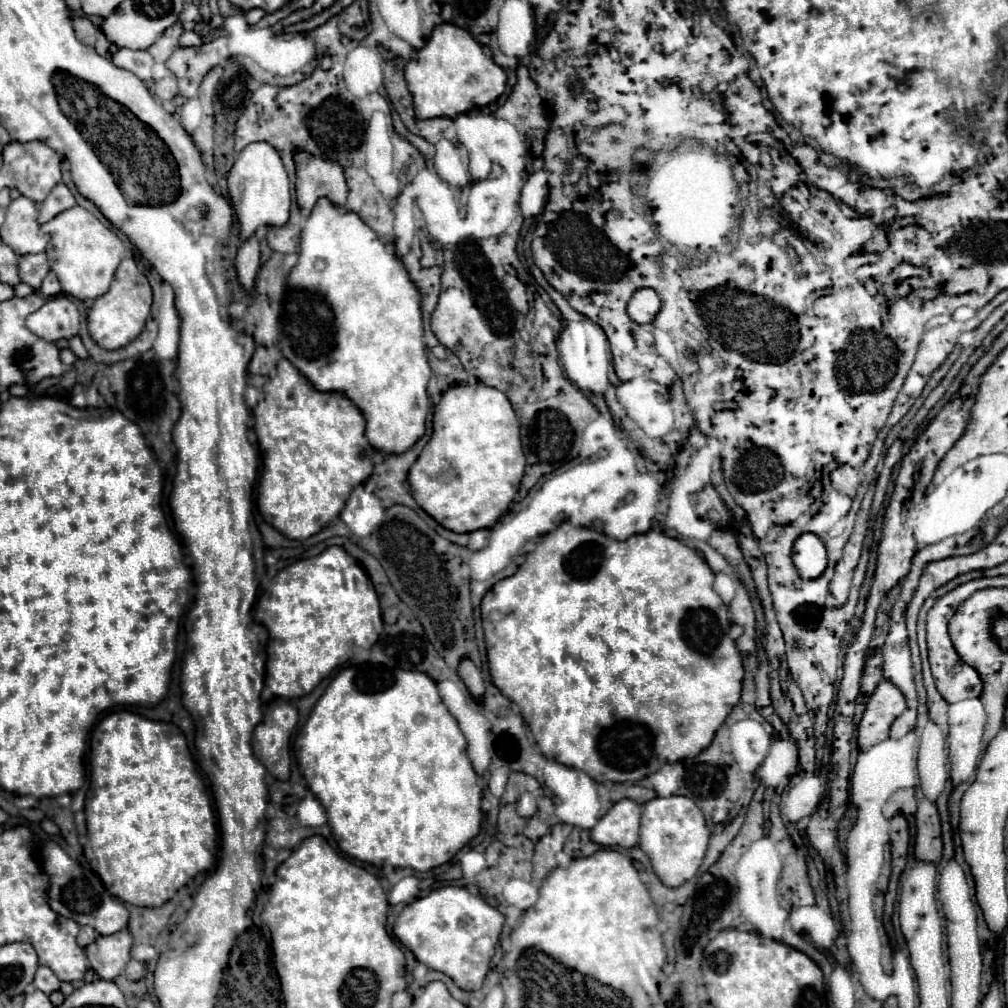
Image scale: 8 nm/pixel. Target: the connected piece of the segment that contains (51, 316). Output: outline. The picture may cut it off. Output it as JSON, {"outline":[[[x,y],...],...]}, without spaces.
{"outline":[[[55,296],[27,318],[27,328],[47,342],[73,338],[79,334],[79,310],[69,298]]]}

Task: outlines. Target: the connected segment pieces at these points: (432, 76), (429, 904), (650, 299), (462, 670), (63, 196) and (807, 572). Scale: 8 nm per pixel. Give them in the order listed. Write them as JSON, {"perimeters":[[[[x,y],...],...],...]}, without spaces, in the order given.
{"perimeters":[[[[441,24],[405,66],[405,80],[413,94],[417,118],[455,118],[475,106],[495,102],[505,90],[507,74],[493,58],[485,56],[483,46],[467,30],[455,24]]],[[[443,886],[407,904],[395,920],[393,934],[421,964],[447,974],[461,990],[471,992],[483,986],[503,922],[503,914],[489,906],[481,896],[469,894],[459,886]]],[[[641,288],[637,290],[627,306],[627,314],[637,322],[637,324],[649,324],[657,316],[661,308],[661,300],[655,290],[651,288]]],[[[461,658],[457,670],[459,670],[459,676],[465,682],[465,686],[471,690],[471,694],[475,694],[475,698],[481,698],[485,692],[481,670],[469,658]]],[[[59,182],[59,184],[51,190],[51,194],[45,198],[45,202],[39,206],[39,222],[45,224],[45,222],[49,222],[51,218],[55,218],[57,214],[61,214],[63,210],[71,208],[71,206],[75,206],[73,194],[69,192],[69,188],[67,188],[63,182]]],[[[805,532],[793,544],[793,564],[801,578],[811,580],[825,572],[827,568],[827,554],[825,544],[817,534]]]]}

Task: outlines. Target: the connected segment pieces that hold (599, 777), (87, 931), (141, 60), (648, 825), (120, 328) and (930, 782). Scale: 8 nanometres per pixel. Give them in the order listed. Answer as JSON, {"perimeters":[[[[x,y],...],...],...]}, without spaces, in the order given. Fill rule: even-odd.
{"perimeters":[[[[565,520],[557,530],[543,536],[543,540],[533,552],[527,554],[525,564],[519,566],[513,576],[503,578],[485,594],[481,602],[481,616],[493,684],[519,706],[521,716],[527,722],[545,758],[583,770],[597,782],[637,782],[653,774],[663,762],[693,758],[711,744],[717,728],[723,724],[731,708],[739,702],[741,682],[745,674],[741,654],[735,648],[735,642],[729,638],[729,610],[713,590],[713,580],[713,570],[703,558],[699,558],[693,548],[685,546],[677,538],[665,536],[659,530],[649,530],[647,534],[635,534],[623,542],[615,542],[603,532],[579,528]]],[[[81,926],[79,936],[77,936],[77,944],[79,944],[81,948],[85,948],[85,946],[89,946],[89,944],[95,940],[95,936],[97,936],[97,932],[95,932],[91,926]]],[[[119,48],[111,56],[111,60],[115,66],[137,74],[141,80],[151,80],[151,68],[153,68],[155,60],[151,58],[151,54],[147,50],[137,52],[137,50],[129,50],[129,48]]],[[[687,796],[653,798],[643,804],[639,848],[651,858],[653,870],[665,886],[677,888],[695,876],[705,856],[707,842],[709,842],[709,828],[705,824],[703,812]]],[[[125,258],[119,264],[119,270],[117,270],[115,280],[111,282],[111,288],[107,290],[107,294],[97,298],[93,308],[89,310],[89,316],[87,316],[89,334],[99,346],[103,346],[107,350],[123,348],[139,336],[139,332],[143,330],[145,320],[149,316],[149,310],[151,310],[151,286],[145,278],[145,274],[139,272],[135,260]]],[[[929,722],[923,730],[919,746],[919,780],[925,798],[931,798],[931,802],[935,802],[945,786],[947,776],[949,770],[945,734],[935,722]]]]}

